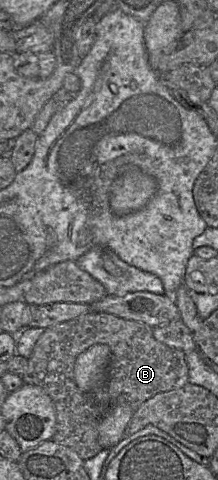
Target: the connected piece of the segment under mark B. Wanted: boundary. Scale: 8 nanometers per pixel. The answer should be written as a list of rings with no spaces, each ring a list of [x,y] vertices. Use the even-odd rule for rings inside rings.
[[[92,311],[46,328],[35,344],[28,359],[28,368],[22,376],[24,384],[43,388],[53,400],[56,432],[52,440],[73,449],[84,461],[95,457],[103,449],[98,427],[109,406],[117,400],[127,400],[135,411],[158,393],[183,387],[188,383],[188,378],[185,353],[157,341],[151,326]],[[94,344],[109,346],[110,364],[102,387],[84,393],[75,383],[74,365],[77,356]]]

